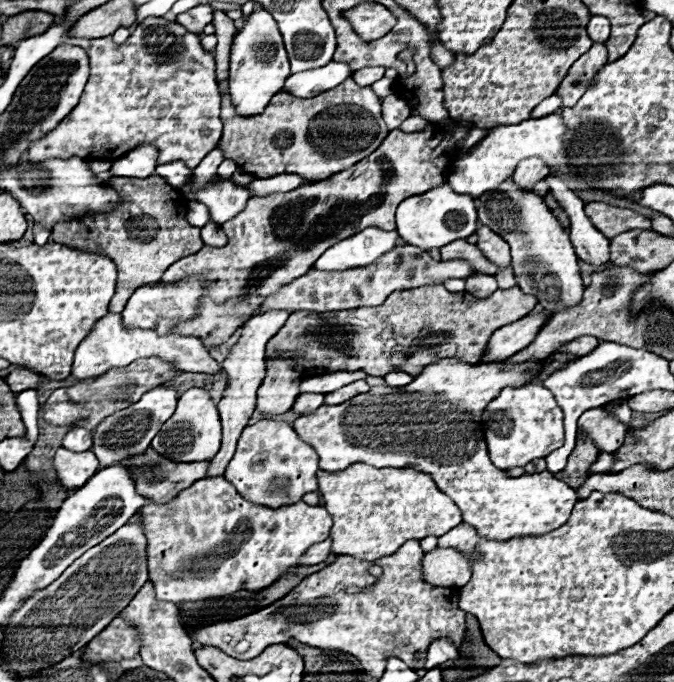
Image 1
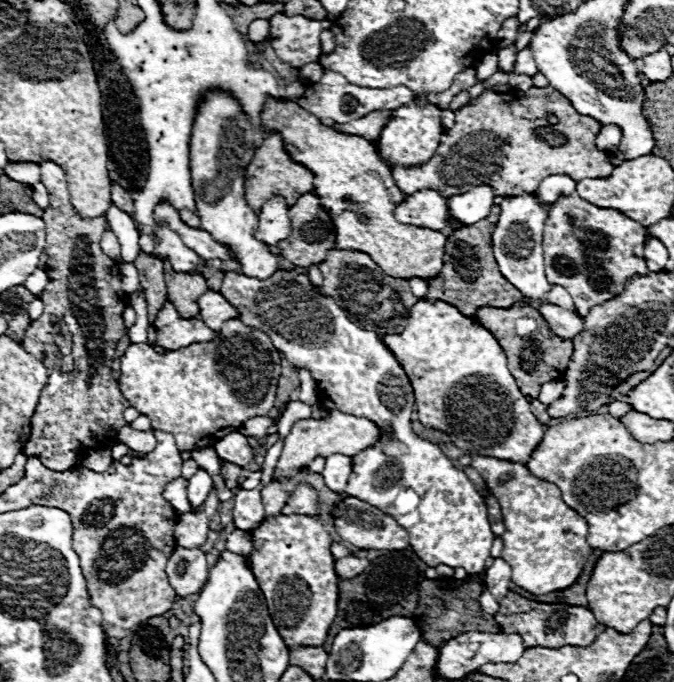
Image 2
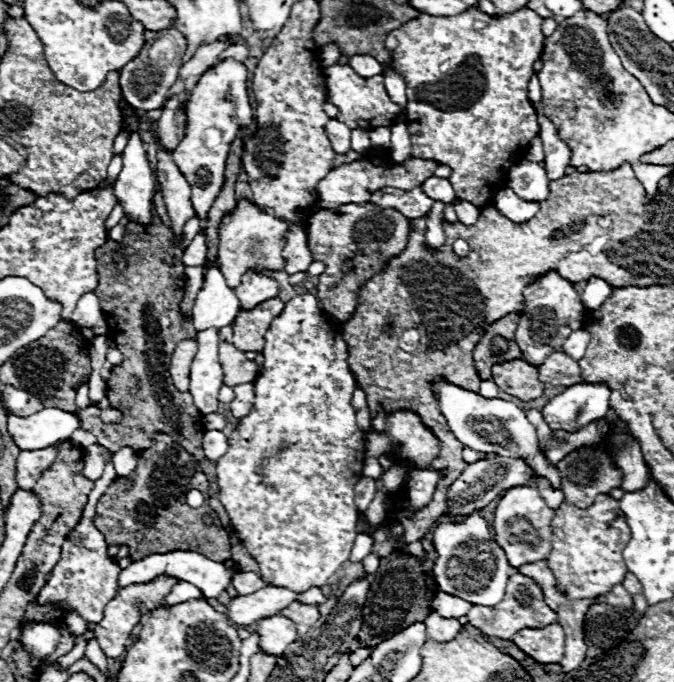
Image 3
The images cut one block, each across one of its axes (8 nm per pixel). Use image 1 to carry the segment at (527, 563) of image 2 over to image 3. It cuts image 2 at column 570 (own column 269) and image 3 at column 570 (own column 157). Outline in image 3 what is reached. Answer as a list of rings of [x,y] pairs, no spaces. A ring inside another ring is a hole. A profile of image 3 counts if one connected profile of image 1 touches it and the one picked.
[[[600,494],[596,502],[582,510],[574,504],[564,502],[552,520],[554,548],[548,558],[548,568],[554,572],[558,582],[568,590],[570,598],[596,598],[606,596],[612,586],[620,584],[628,572],[622,550],[630,540],[630,528],[626,516],[618,508],[618,500]]]

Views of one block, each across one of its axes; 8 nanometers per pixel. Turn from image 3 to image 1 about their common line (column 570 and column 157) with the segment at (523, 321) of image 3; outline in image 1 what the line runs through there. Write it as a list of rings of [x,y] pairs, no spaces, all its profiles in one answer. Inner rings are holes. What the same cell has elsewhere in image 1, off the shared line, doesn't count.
[[[194,276],[172,286],[162,286],[160,282],[154,286],[142,286],[128,300],[122,312],[122,320],[124,324],[138,324],[138,328],[152,328],[160,334],[170,334],[172,326],[176,326],[180,320],[190,320],[196,314],[196,300],[202,294],[204,284],[200,284],[200,278]]]

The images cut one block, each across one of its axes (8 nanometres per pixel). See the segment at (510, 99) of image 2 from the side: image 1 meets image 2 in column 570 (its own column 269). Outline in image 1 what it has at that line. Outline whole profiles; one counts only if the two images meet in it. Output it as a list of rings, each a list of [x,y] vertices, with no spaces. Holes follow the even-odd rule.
[[[220,10],[214,12],[212,24],[216,28],[216,38],[218,38],[218,46],[216,46],[214,54],[216,54],[216,66],[218,66],[218,72],[216,72],[218,84],[222,90],[222,122],[224,122],[224,134],[222,134],[218,146],[224,148],[224,158],[234,160],[238,164],[238,168],[250,172],[256,178],[272,178],[278,174],[300,174],[302,178],[312,180],[312,182],[324,180],[324,176],[328,178],[336,172],[348,170],[354,164],[358,164],[360,160],[364,160],[388,136],[390,130],[386,128],[386,122],[382,120],[380,98],[372,92],[370,86],[358,86],[352,76],[346,78],[336,88],[322,92],[320,96],[314,96],[314,98],[296,98],[288,92],[278,92],[260,116],[246,116],[246,118],[238,116],[234,112],[234,108],[230,104],[230,96],[228,96],[228,58],[230,58],[230,46],[232,46],[236,26]]]

